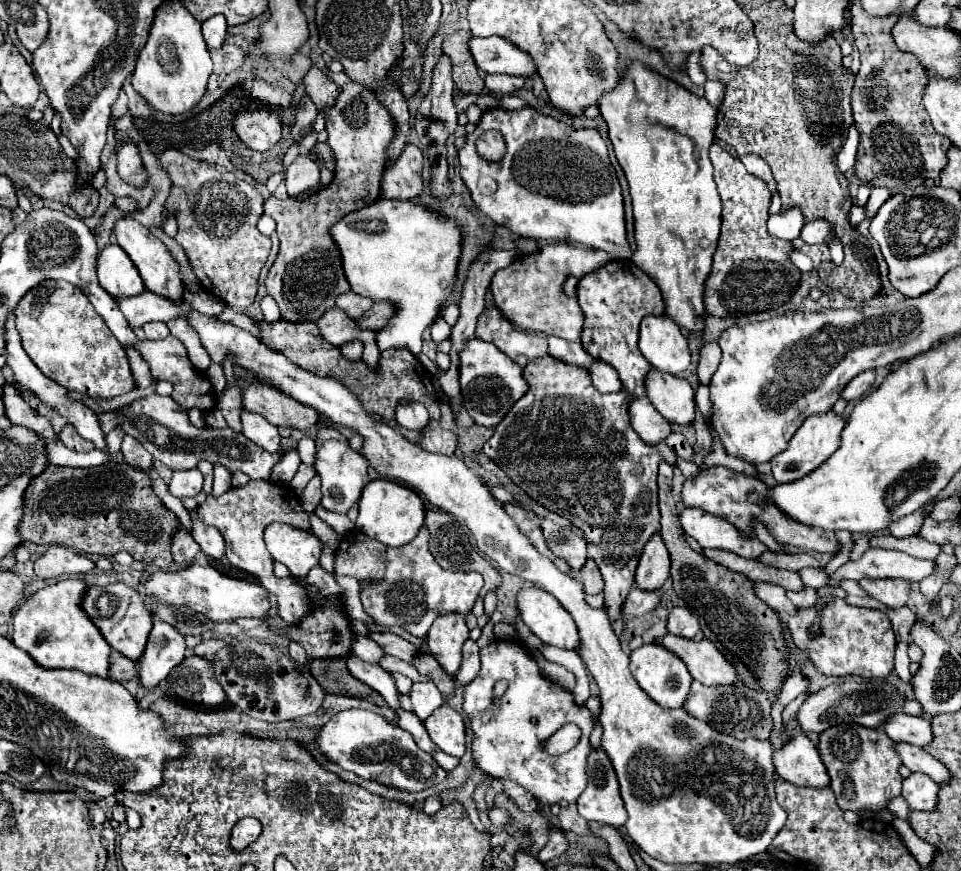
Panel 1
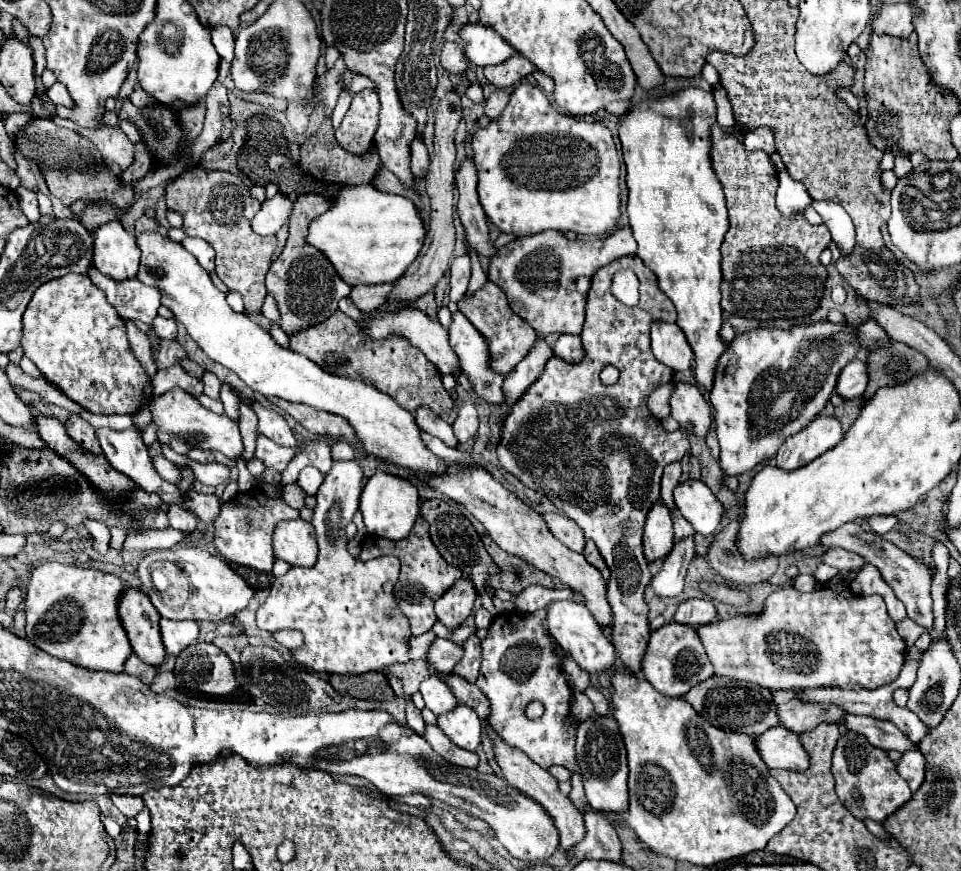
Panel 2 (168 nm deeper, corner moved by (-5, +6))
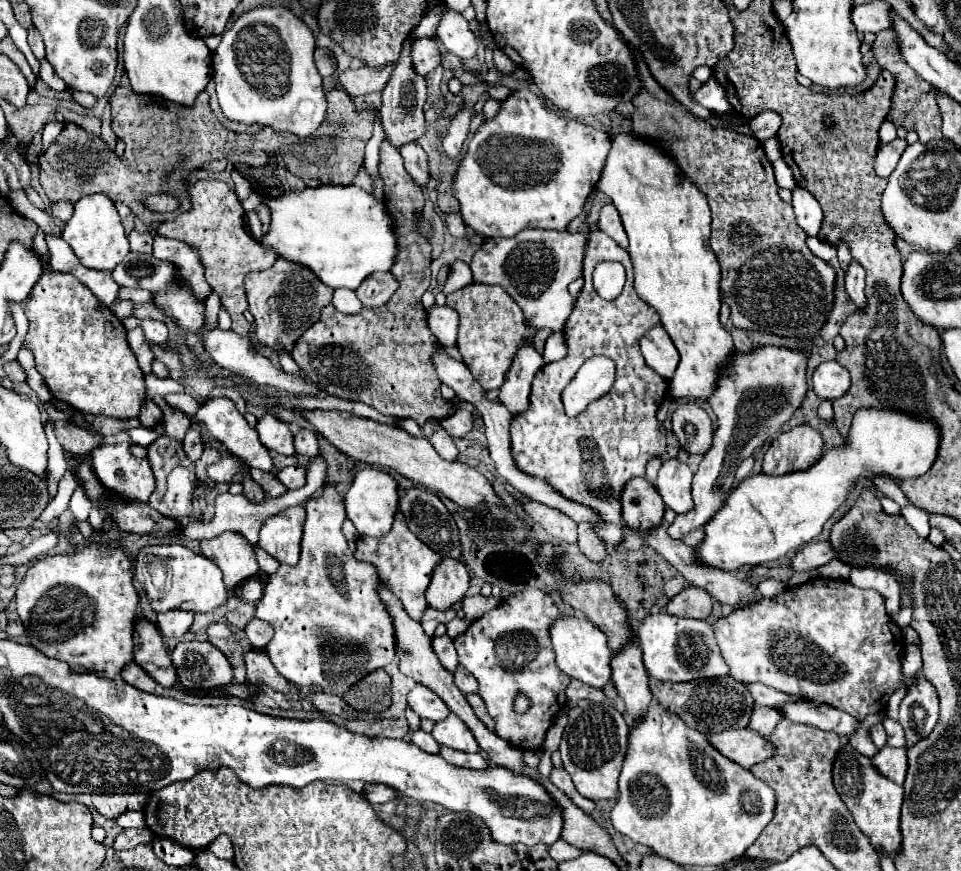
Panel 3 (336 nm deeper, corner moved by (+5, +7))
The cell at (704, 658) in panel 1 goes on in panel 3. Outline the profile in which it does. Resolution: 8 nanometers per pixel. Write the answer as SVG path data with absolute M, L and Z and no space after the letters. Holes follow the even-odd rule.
M809 580L779 596L761 598L751 606L735 608L729 616L713 620L711 628L731 678L743 684L761 682L787 694L805 696L817 704L831 704L859 720L867 714L881 712L903 678L899 658L903 642L899 640L899 626L887 616L881 596L877 596L877 592L861 592L861 588L853 588L843 580Z

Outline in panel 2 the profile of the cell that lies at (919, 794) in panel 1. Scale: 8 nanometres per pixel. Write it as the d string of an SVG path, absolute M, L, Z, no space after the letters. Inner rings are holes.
M911 749L911 753L903 753L897 761L899 775L909 783L911 791L917 791L925 777L925 759L917 749Z

